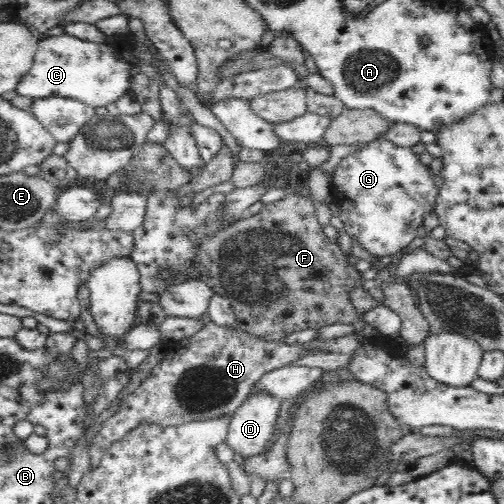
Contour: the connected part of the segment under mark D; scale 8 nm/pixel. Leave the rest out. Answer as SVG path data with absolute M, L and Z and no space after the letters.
M264 391L250 392L249 397L231 416L225 443L233 449L235 454L244 457L262 454L265 446L269 445L273 440L273 432L281 406L282 399L278 399L278 397L270 393L264 393Z

